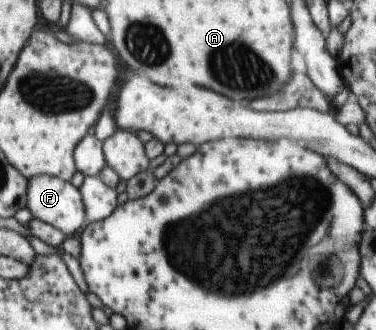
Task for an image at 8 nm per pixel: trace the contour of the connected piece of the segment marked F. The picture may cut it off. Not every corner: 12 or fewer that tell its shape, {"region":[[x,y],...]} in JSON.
{"region":[[30,179],[27,208],[67,236],[87,225],[80,187]]}

